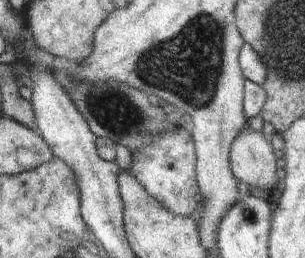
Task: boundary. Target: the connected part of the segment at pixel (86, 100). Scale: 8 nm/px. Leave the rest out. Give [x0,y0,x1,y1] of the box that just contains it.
[50,57,189,153]

